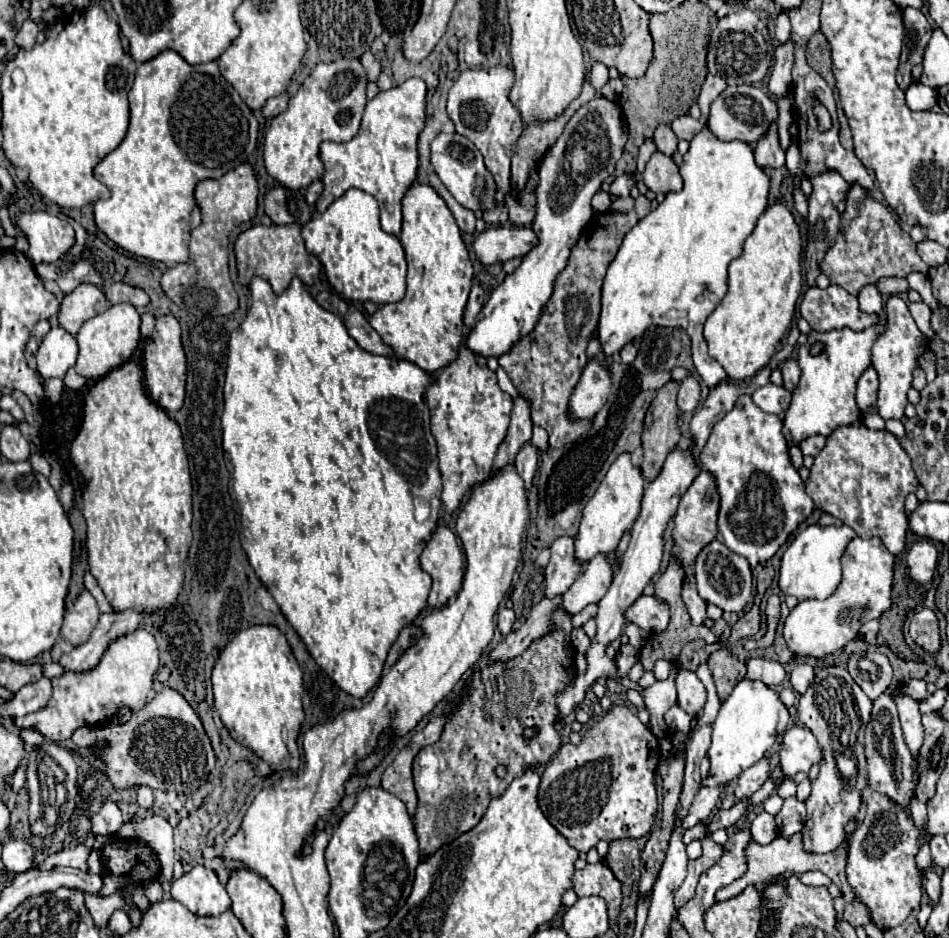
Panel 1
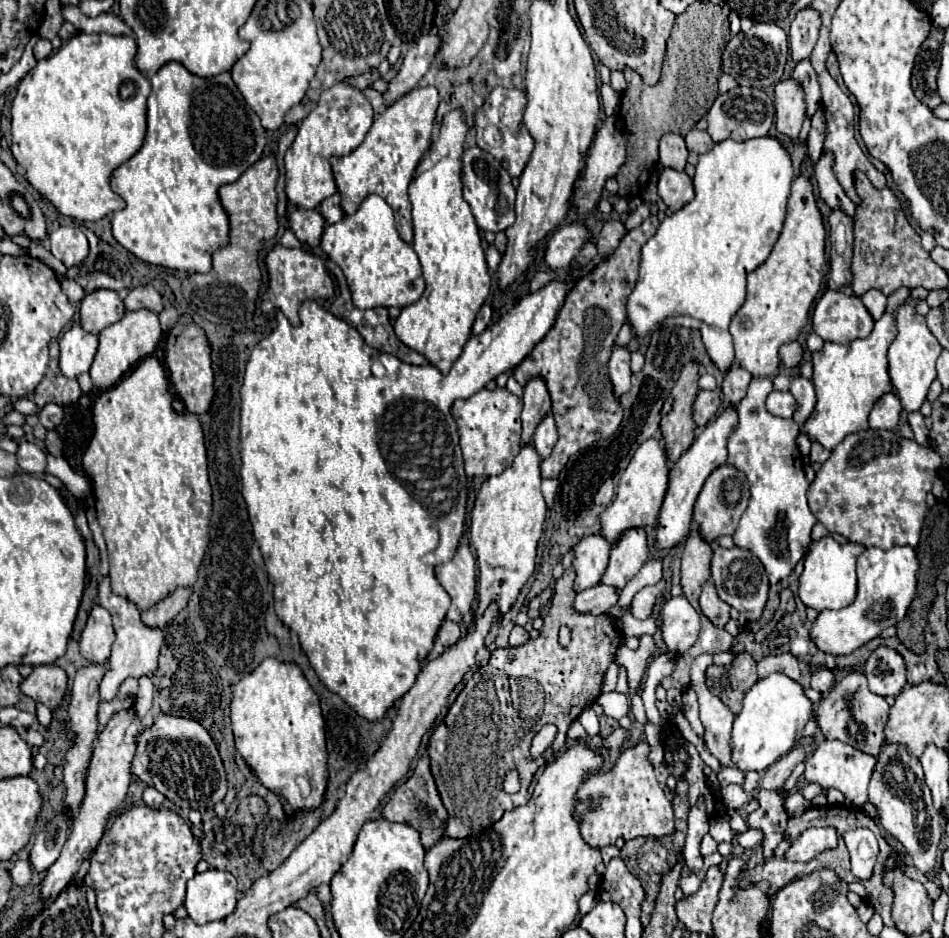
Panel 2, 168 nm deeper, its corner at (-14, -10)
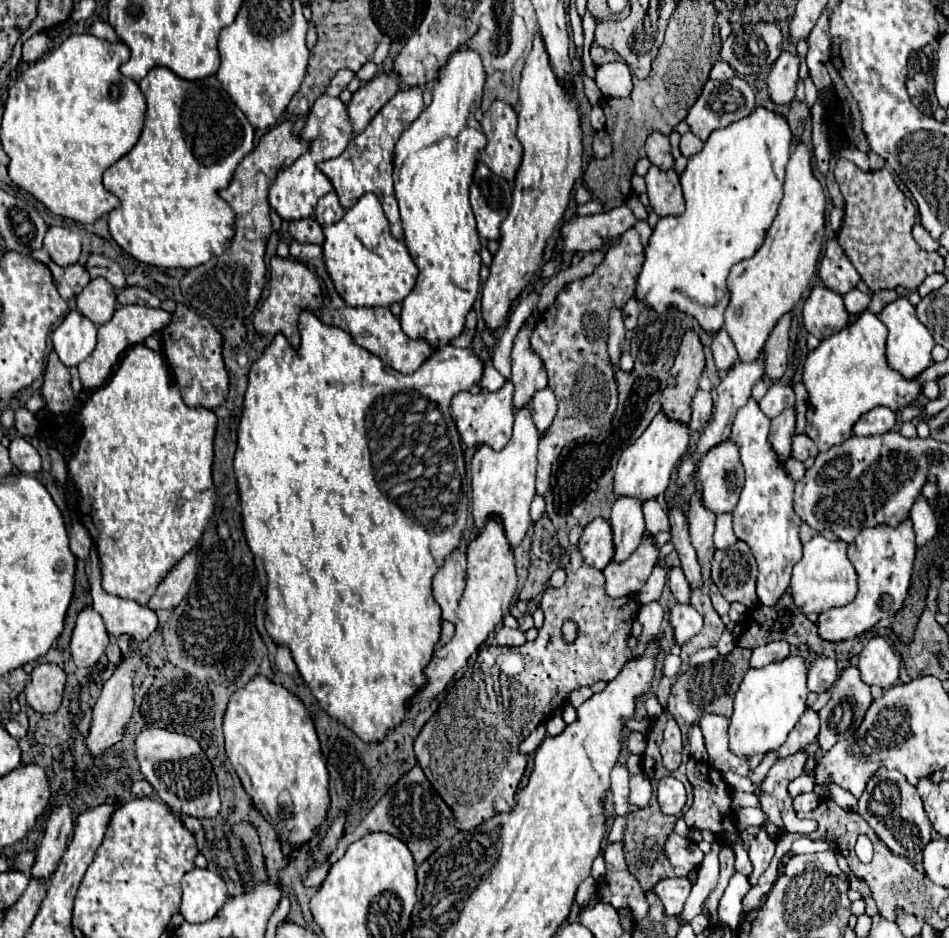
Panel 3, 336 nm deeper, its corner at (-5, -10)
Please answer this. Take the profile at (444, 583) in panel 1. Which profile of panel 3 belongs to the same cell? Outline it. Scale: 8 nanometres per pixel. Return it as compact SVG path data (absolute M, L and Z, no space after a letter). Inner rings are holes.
M453 550L439 572L433 578L433 596L443 610L443 620L455 622L455 610L465 590L467 578L467 556L461 550Z

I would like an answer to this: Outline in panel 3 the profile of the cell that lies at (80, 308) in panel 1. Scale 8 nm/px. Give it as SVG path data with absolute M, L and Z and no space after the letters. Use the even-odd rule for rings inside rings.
M95 278L77 296L77 310L95 326L101 326L111 320L117 308L115 296L115 288L105 278Z

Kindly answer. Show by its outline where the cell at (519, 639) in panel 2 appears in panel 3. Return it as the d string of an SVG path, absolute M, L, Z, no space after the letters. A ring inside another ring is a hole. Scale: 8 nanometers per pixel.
M501 626L495 634L495 640L499 646L523 646L527 640L525 640L525 634L519 632L519 630L513 630L513 628L507 628L507 626Z

